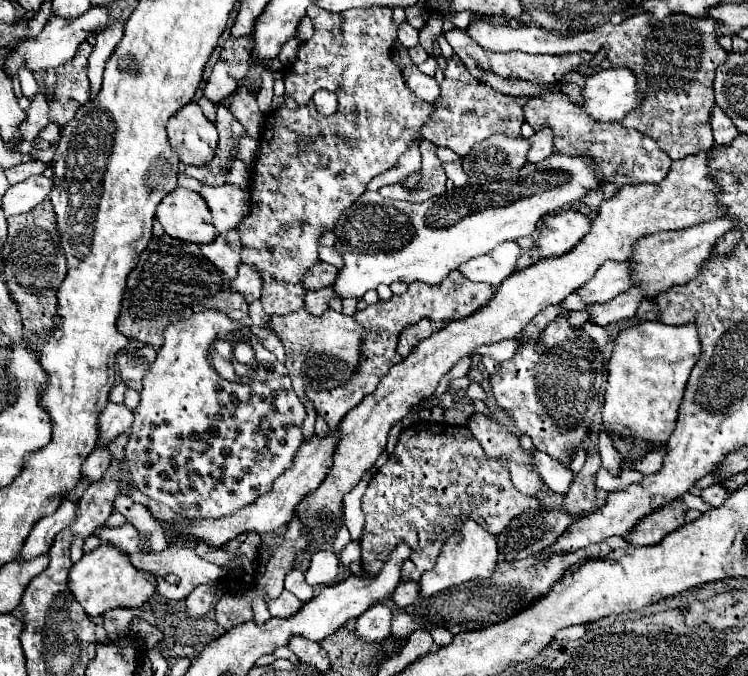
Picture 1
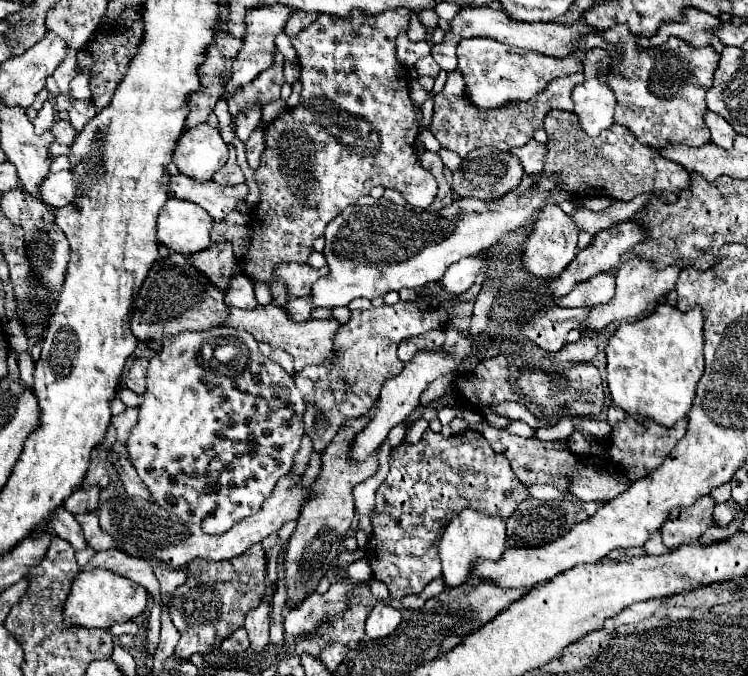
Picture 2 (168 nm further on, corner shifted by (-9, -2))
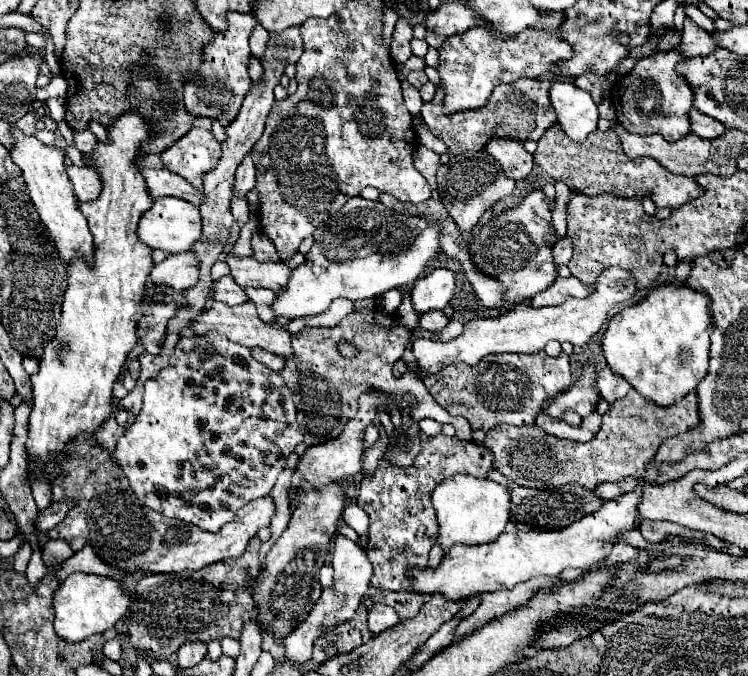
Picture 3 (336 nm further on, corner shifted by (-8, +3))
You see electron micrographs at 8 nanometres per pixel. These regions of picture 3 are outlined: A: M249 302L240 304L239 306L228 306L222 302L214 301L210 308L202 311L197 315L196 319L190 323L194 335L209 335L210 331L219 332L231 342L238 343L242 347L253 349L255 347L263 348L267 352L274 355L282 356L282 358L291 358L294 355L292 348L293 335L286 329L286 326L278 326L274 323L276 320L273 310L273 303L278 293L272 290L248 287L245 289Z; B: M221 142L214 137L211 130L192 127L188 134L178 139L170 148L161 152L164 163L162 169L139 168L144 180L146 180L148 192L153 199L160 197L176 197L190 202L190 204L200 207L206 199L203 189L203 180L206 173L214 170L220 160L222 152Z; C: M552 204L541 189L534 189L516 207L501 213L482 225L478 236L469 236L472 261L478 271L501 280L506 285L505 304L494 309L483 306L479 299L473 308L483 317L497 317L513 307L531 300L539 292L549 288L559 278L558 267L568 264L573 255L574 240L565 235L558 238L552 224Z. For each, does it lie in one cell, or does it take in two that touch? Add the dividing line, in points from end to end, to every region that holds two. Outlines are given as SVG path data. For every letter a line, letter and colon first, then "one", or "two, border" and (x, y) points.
A: two, border (249, 301), (255, 305), (257, 314), (264, 321), (273, 323)
B: two, border (165, 167), (185, 177), (194, 186), (202, 189)
C: two, border (559, 238), (552, 247), (553, 258), (558, 266)

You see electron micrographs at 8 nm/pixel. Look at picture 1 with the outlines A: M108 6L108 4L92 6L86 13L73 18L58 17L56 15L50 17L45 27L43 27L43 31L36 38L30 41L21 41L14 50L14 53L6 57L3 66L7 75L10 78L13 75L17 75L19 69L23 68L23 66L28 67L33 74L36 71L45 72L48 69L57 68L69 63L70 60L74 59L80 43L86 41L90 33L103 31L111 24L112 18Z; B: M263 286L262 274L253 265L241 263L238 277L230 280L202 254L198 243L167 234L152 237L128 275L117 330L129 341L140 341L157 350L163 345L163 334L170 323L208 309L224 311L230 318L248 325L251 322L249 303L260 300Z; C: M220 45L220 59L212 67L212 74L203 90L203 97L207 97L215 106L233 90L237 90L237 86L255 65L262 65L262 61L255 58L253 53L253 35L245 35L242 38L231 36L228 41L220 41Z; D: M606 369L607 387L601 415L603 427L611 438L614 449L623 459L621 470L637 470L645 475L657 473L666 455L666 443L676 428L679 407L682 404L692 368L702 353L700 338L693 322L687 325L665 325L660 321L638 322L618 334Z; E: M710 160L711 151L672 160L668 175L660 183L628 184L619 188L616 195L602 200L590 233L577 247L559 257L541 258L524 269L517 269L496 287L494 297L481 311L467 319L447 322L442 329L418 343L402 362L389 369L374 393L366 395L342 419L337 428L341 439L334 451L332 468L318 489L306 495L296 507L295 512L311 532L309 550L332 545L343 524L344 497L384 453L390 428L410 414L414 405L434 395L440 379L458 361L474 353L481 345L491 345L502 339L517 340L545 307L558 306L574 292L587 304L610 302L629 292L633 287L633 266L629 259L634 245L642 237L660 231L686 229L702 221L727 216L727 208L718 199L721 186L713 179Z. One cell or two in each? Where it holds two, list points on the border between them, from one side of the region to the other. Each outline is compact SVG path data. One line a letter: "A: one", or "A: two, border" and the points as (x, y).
A: one
B: two, border (231, 280), (230, 287), (238, 291), (248, 304)
C: two, border (220, 59), (222, 58), (228, 64), (228, 73), (239, 83)
D: two, border (664, 446), (661, 445), (653, 448), (633, 463), (631, 461), (623, 462)
E: two, border (628, 260), (607, 260), (592, 278), (574, 291)

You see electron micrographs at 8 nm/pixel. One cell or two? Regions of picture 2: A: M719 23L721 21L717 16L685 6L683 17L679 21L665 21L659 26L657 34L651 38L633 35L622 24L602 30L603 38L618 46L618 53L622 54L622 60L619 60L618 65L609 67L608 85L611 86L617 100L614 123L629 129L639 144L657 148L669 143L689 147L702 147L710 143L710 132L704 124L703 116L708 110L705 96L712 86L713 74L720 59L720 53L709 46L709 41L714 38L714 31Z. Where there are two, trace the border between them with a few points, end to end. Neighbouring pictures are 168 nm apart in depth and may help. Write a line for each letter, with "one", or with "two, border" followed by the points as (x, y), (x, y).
A: two, border (637, 36), (635, 42), (639, 49), (657, 47), (672, 36), (695, 47), (708, 46)

